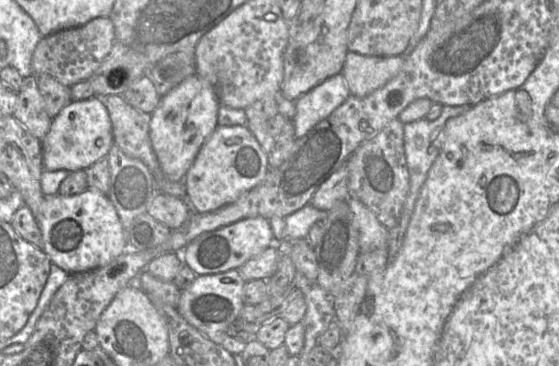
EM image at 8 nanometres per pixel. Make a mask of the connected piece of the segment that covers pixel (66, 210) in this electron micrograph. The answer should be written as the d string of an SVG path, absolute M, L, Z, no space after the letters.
M94 189L64 196L45 195L36 220L44 242L43 250L69 274L102 267L126 252L126 236L117 211L106 194Z

